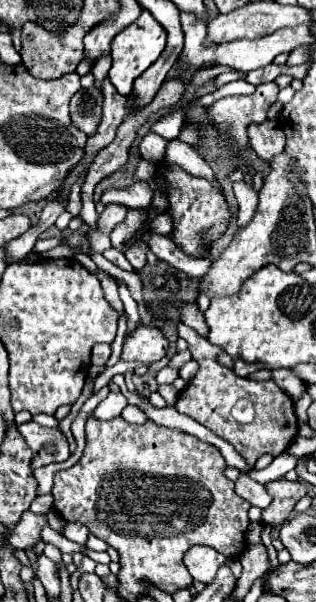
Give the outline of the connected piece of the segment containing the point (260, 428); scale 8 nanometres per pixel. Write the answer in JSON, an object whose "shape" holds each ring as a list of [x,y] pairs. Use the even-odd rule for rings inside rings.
{"shape":[[[177,323],[177,333],[189,343],[189,351],[193,359],[199,363],[199,371],[179,393],[175,409],[193,417],[201,425],[209,427],[213,433],[223,437],[225,441],[229,441],[249,465],[255,465],[255,461],[265,453],[271,453],[273,457],[281,455],[297,435],[297,417],[293,409],[293,399],[283,389],[279,389],[271,379],[249,381],[237,377],[231,369],[219,365],[215,361],[215,355],[221,353],[221,349],[217,349],[217,345],[211,345],[207,339],[199,337],[191,327]],[[239,399],[251,401],[251,405],[255,407],[255,419],[251,423],[239,423],[231,415],[231,409]]]}

